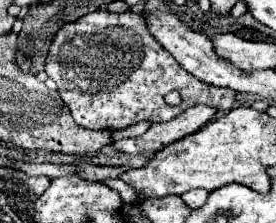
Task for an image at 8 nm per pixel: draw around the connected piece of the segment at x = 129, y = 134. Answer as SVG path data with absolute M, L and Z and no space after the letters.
M146 121L137 123L122 131L112 132L112 142L118 141L122 138L136 138L143 135L150 128L150 124Z

